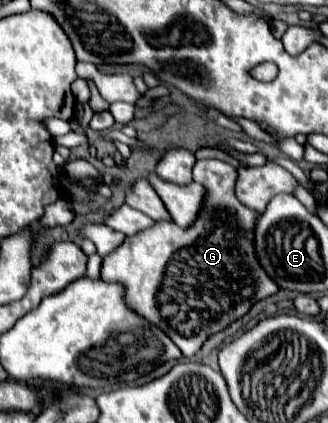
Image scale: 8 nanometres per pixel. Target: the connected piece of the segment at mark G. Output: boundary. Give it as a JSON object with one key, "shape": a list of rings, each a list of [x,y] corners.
{"shape":[[[198,160],[194,164],[194,182],[204,184],[208,196],[202,214],[192,228],[182,230],[172,222],[156,222],[152,228],[128,236],[120,248],[102,260],[100,270],[100,278],[104,282],[124,286],[124,304],[150,324],[158,326],[188,358],[200,350],[210,334],[244,316],[254,302],[278,292],[276,284],[268,280],[268,274],[262,272],[260,264],[256,264],[256,254],[252,252],[252,228],[256,224],[256,212],[244,208],[244,204],[240,204],[240,200],[234,196],[236,168],[224,160]]]}

